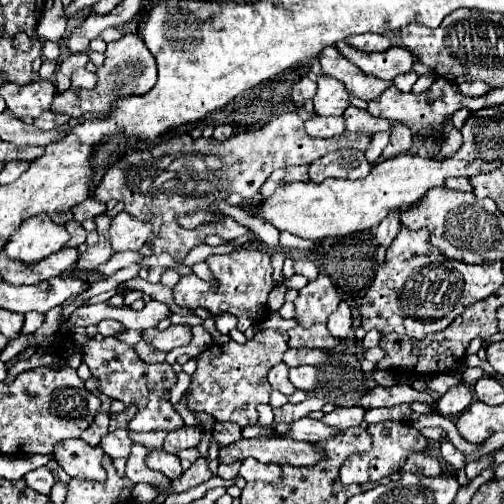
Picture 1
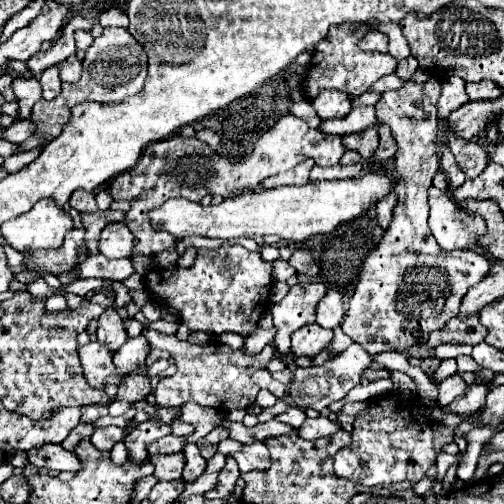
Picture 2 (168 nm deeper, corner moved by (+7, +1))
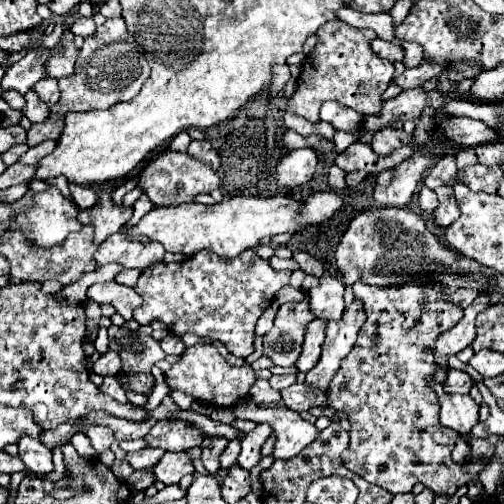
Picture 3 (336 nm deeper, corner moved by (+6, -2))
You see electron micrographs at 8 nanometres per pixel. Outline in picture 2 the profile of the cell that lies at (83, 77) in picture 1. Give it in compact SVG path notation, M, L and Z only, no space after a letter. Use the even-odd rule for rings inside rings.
M70 56L68 60L64 60L60 64L60 80L62 82L76 82L80 80L80 72L82 72L82 64L76 56Z

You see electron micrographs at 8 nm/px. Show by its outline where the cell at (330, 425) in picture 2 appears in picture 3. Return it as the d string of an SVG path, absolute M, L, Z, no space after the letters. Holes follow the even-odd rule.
M241 403L241 407L233 409L237 419L249 419L257 423L269 423L275 431L275 459L291 459L301 453L311 441L317 439L319 431L315 425L301 419L299 413L289 411L287 407L259 407L255 403Z

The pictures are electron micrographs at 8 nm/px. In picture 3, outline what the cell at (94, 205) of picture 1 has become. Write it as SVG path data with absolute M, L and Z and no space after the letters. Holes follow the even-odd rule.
M69 183L69 191L71 191L71 199L77 203L81 211L97 203L97 191L93 187L81 187L77 183Z

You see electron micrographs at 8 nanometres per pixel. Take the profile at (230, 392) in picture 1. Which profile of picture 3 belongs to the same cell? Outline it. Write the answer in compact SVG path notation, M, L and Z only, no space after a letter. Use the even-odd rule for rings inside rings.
M193 345L185 349L181 361L171 365L167 381L171 389L179 389L197 401L211 403L215 407L235 407L237 403L247 401L249 387L255 383L255 371L247 363L243 367L229 365L215 345Z

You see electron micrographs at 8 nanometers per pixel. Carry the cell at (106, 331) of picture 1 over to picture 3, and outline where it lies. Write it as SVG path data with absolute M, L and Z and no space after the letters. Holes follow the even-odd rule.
M107 351L95 363L95 373L101 375L101 377L105 377L105 375L117 375L117 371L119 371L119 355L115 351Z

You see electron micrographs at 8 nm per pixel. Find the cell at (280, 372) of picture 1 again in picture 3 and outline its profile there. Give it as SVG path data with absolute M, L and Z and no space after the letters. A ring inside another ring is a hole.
M257 379L249 389L249 399L255 401L257 405L277 405L281 401L281 395L279 391L271 389L267 379Z

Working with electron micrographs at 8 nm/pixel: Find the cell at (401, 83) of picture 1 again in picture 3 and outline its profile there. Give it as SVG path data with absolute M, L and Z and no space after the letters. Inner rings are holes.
M403 43L405 49L405 67L417 67L423 59L423 47L417 43Z

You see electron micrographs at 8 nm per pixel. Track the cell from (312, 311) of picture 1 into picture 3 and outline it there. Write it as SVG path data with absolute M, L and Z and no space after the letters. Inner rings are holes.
M307 299L303 303L285 303L285 305L281 305L277 315L275 315L273 329L263 337L263 355L267 355L273 361L273 365L283 365L283 367L295 365L299 355L301 355L301 343L305 339L307 325L311 321L313 321L313 313L309 311Z

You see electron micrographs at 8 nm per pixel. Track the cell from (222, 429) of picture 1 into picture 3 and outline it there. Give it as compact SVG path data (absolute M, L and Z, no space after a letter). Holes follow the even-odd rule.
M205 437L203 439L203 443L201 443L201 451L203 451L201 461L203 461L203 465L209 473L219 471L219 467L221 467L219 457L225 451L227 443L229 443L229 439L225 439L225 437Z

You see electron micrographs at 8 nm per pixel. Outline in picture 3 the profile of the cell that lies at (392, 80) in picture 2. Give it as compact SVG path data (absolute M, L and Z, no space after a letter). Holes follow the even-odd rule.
M423 57L423 61L421 61L419 67L415 67L415 69L405 69L405 73L403 73L399 79L395 79L393 83L401 85L403 89L421 87L425 81L429 81L429 79L435 77L435 75L439 75L441 71L445 71L445 69L441 67L441 63L429 63L429 61Z

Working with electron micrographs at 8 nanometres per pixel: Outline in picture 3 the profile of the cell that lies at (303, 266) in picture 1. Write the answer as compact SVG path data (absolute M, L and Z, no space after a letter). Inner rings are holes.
M296 251L293 253L293 259L301 265L301 269L313 277L321 277L325 273L324 263L321 260L311 257L305 251Z

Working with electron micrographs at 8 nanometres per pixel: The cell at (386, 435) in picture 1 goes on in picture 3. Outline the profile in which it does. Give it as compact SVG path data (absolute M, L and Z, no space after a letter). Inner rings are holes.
M361 281L353 285L353 293L363 301L367 321L359 329L359 337L351 353L341 361L335 377L329 383L329 407L343 411L351 421L349 447L341 453L345 467L365 481L387 489L389 493L409 493L415 483L423 483L435 495L453 495L459 487L479 481L479 473L485 465L481 463L455 463L451 459L453 445L457 441L457 431L441 427L437 415L437 395L429 387L435 375L435 341L437 337L451 329L461 317L463 309L459 305L443 301L443 285L403 285L403 287L371 287Z

